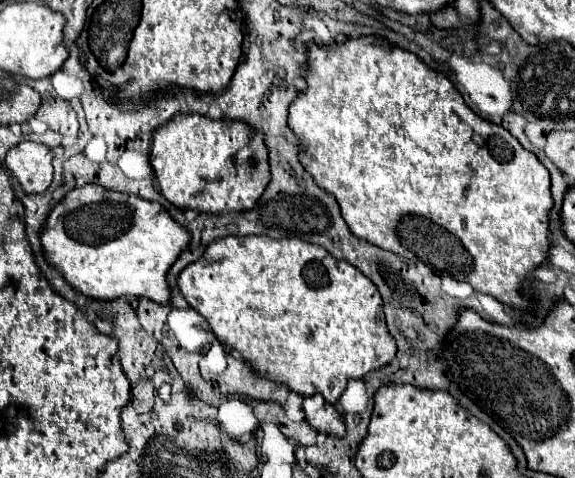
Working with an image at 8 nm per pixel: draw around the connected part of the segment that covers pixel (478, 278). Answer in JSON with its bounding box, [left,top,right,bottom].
[289,36,553,312]

